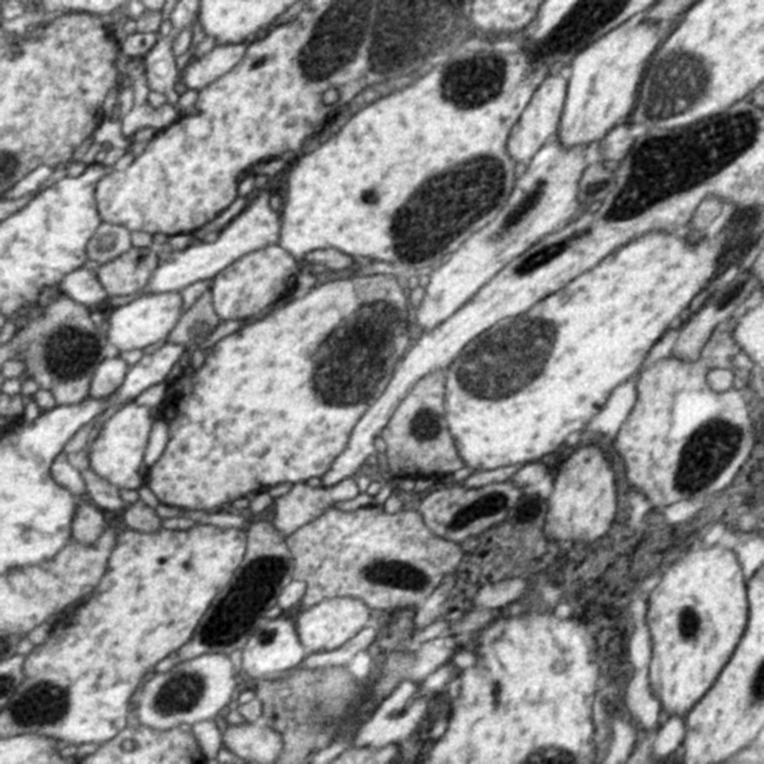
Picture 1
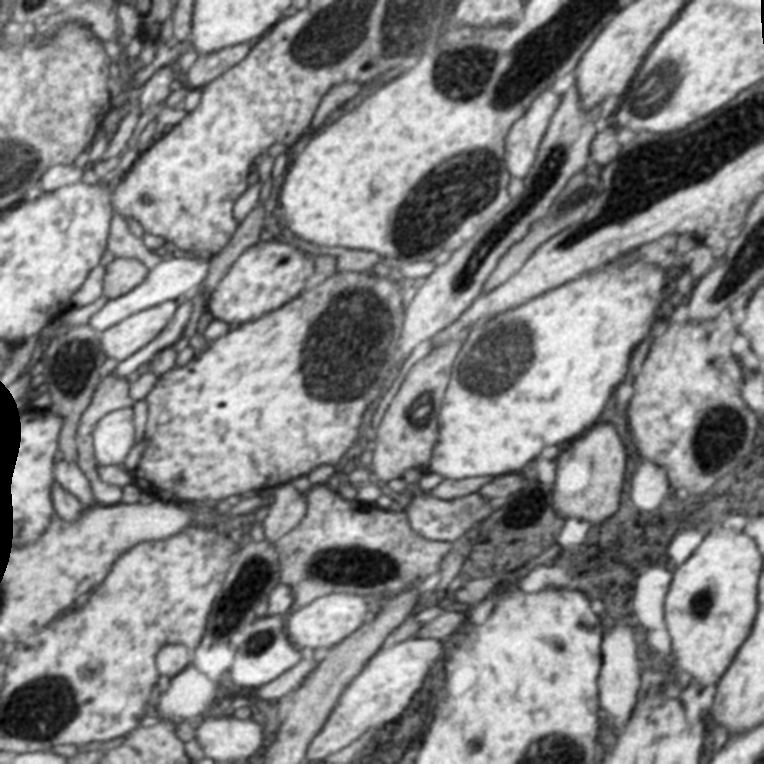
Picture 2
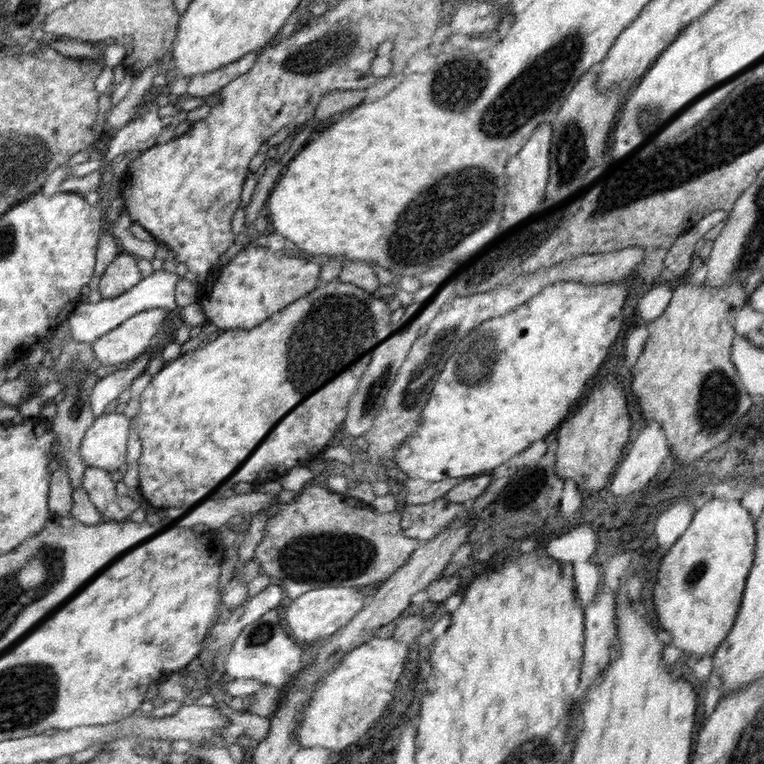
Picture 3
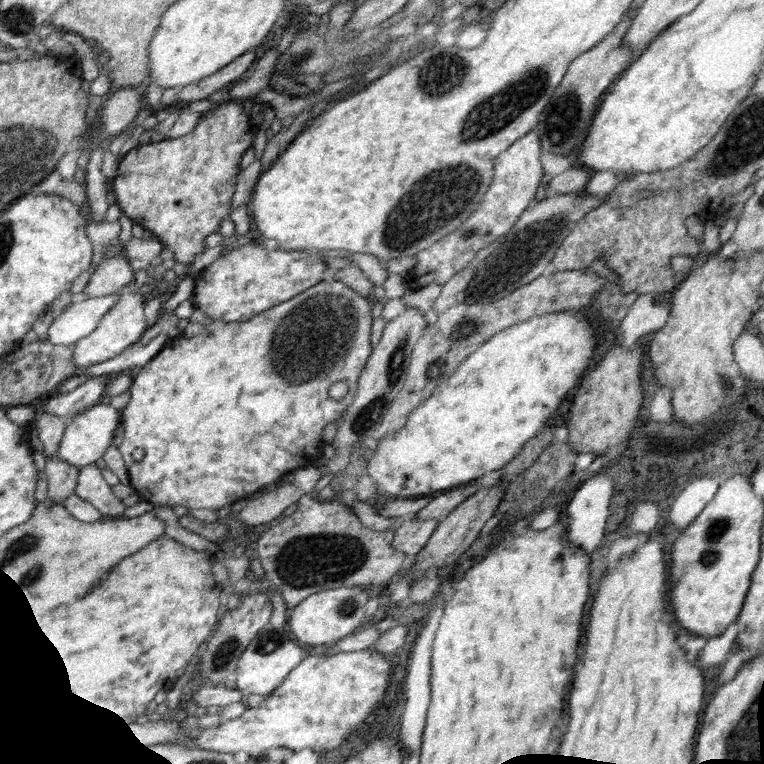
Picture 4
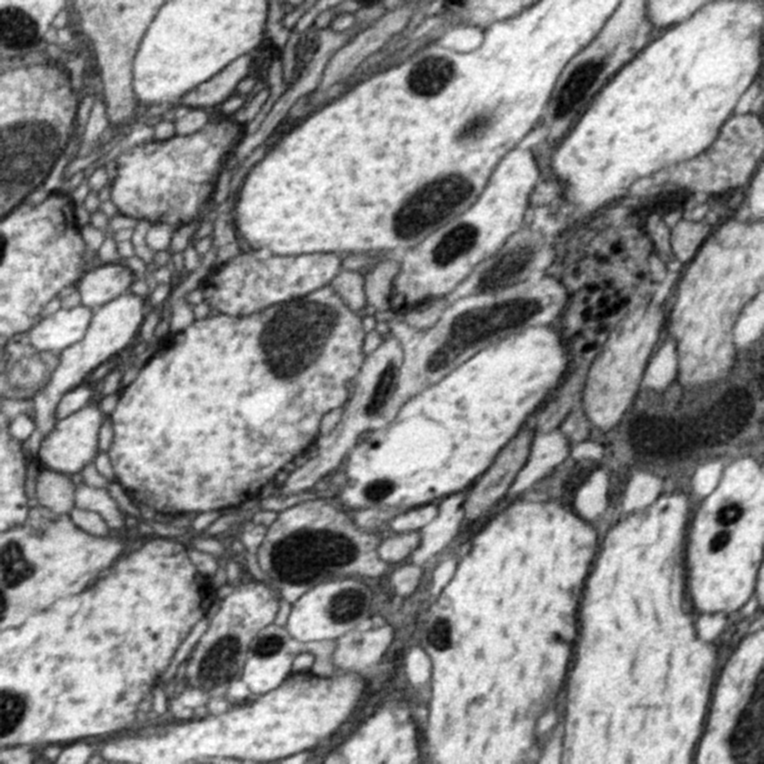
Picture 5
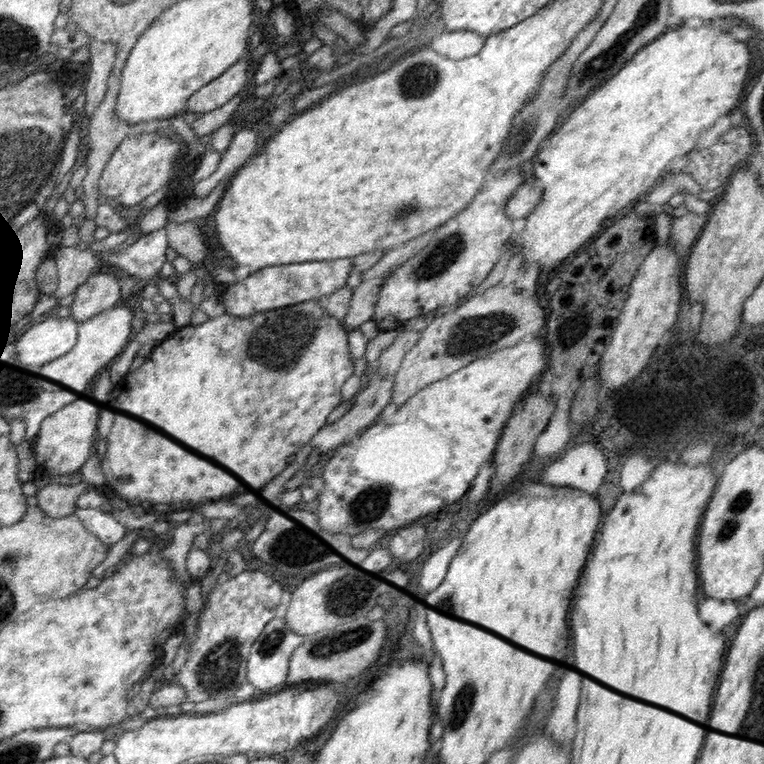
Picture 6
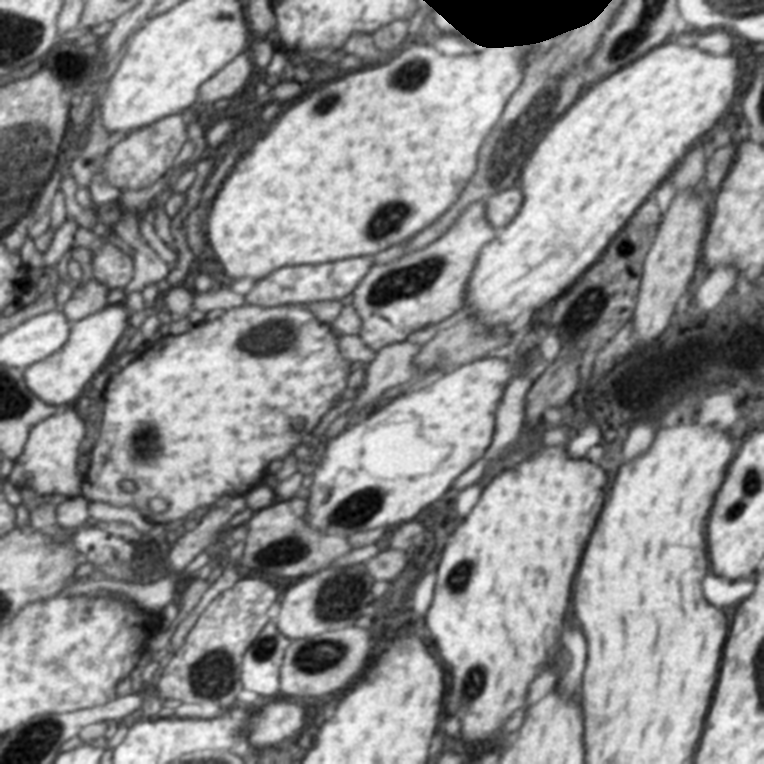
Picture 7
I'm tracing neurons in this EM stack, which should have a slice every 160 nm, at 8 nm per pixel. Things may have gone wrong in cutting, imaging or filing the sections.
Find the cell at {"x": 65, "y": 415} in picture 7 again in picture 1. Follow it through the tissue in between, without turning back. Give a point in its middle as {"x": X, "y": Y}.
{"x": 117, "y": 455}

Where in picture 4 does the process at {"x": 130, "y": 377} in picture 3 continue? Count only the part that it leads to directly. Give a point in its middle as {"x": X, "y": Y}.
{"x": 92, "y": 392}

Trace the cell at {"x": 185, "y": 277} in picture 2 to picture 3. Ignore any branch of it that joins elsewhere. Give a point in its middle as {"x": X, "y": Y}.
{"x": 88, "y": 322}

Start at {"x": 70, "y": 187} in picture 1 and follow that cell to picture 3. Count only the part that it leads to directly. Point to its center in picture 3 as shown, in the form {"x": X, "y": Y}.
{"x": 5, "y": 285}

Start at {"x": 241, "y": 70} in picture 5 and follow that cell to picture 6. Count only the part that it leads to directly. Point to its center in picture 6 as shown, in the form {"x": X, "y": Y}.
{"x": 218, "y": 93}

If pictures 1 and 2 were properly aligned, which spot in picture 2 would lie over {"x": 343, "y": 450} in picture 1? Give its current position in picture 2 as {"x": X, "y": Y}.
{"x": 344, "y": 448}

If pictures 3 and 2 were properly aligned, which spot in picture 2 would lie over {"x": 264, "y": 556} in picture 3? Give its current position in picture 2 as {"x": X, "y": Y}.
{"x": 268, "y": 562}

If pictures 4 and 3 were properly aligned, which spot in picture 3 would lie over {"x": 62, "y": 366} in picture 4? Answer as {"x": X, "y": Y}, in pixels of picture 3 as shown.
{"x": 67, "y": 373}

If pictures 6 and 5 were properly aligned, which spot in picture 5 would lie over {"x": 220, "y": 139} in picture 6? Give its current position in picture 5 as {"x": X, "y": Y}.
{"x": 222, "y": 135}

